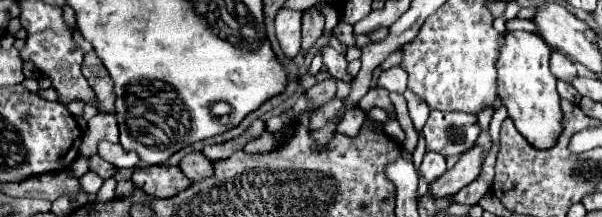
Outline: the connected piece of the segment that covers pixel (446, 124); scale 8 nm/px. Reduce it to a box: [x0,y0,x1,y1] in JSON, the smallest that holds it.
[422,111,480,157]

